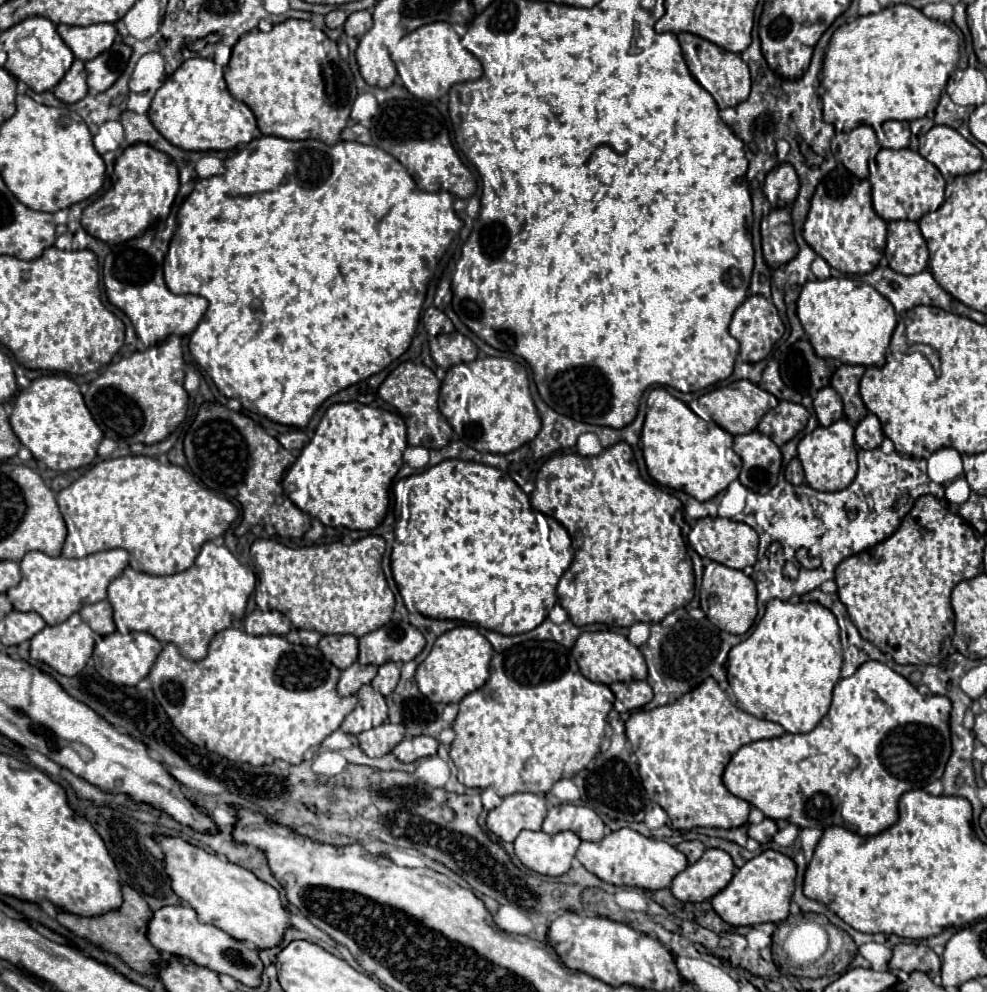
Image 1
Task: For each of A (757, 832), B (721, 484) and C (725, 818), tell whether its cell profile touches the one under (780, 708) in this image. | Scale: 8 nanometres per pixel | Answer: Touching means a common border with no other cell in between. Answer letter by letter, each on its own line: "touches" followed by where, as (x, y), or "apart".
A: apart
B: apart
C: touches (762, 718)

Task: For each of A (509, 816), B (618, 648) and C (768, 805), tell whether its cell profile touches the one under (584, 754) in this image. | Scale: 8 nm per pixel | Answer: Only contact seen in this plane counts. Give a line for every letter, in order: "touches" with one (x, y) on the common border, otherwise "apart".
A: touches (521, 792)
B: touches (582, 673)
C: apart

